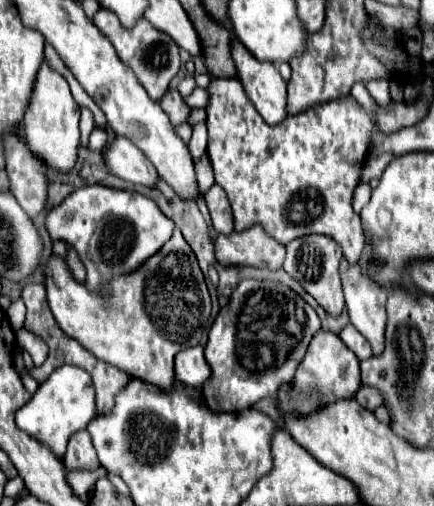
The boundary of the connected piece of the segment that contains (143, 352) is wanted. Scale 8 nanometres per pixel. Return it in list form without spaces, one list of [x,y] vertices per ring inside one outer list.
[[[179,230],[173,232],[171,240],[141,270],[113,278],[109,300],[107,292],[89,294],[85,284],[73,282],[65,262],[61,264],[61,258],[53,256],[47,264],[45,288],[51,312],[67,336],[75,338],[95,358],[157,388],[175,386],[173,358],[183,348],[201,342],[205,322],[211,314],[211,296],[203,272]]]

